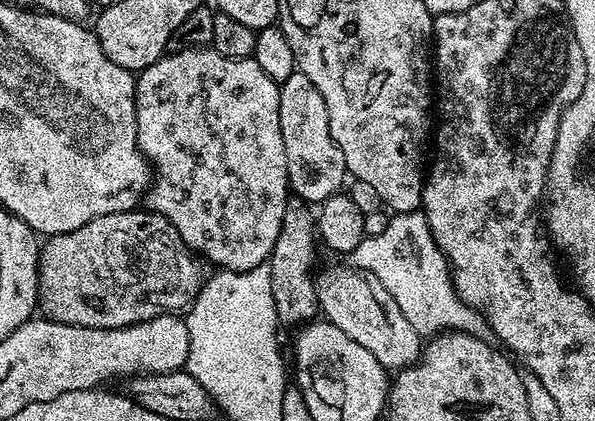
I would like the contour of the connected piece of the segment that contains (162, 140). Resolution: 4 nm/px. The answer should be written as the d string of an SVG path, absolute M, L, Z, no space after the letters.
M210 47L193 48L197 49L179 49L176 53L165 52L151 66L139 71L135 78L137 143L139 150L147 159L147 164L153 170L153 184L145 194L145 205L147 201L146 208L150 212L165 215L165 219L169 219L169 223L177 227L177 235L181 235L187 248L204 262L212 261L215 267L228 273L244 273L264 264L270 258L273 243L277 243L277 235L281 231L281 219L285 215L289 196L285 139L281 139L281 115L279 114L280 82L269 79L269 75L265 75L265 71L257 67L254 57L229 59Z

